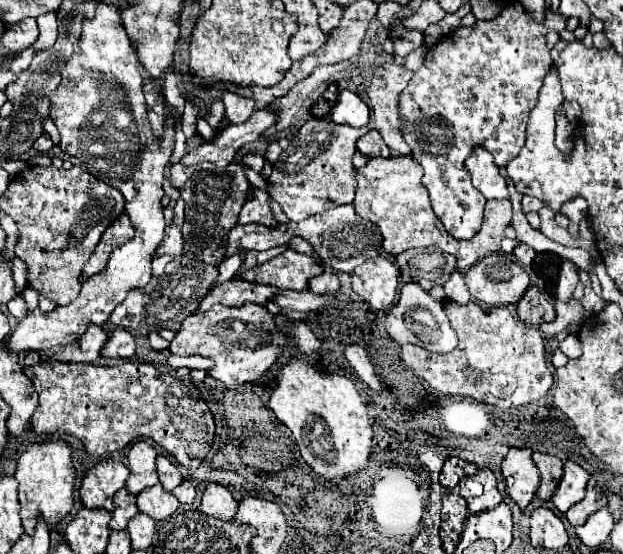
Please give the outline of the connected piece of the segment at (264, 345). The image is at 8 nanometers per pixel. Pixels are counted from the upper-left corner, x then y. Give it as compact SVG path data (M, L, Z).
M246 302L240 308L216 304L212 310L204 314L190 314L182 322L182 330L170 342L170 352L176 356L198 354L204 358L212 358L216 364L208 372L208 376L220 380L228 388L236 388L240 384L258 382L260 378L264 378L288 344L296 346L302 354L318 350L318 338L306 324L290 324L288 330L280 332L274 316L260 304Z

